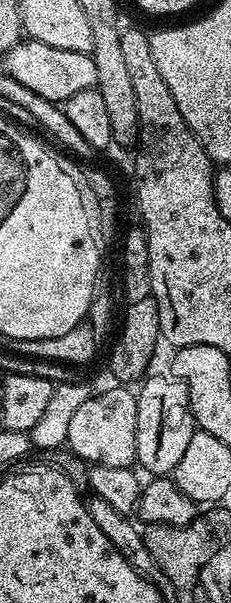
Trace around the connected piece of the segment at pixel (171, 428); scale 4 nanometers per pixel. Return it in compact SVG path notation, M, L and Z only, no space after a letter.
M164 373L165 375L153 374L144 377L137 390L135 456L138 465L141 464L148 470L148 475L167 476L174 471L177 460L181 460L181 455L185 452L189 440L193 440L197 427L195 417L191 415L189 392L185 388L185 384L166 373Z

